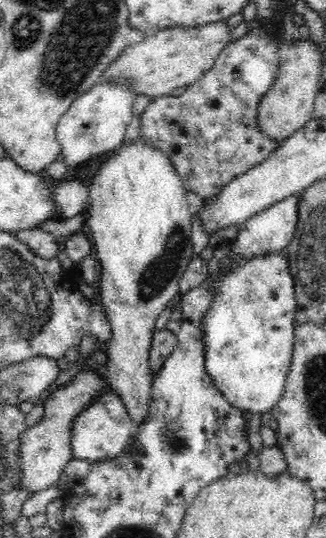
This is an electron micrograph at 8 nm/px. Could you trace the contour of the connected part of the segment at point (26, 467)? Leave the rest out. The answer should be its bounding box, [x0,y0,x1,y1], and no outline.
[20,370,110,495]

